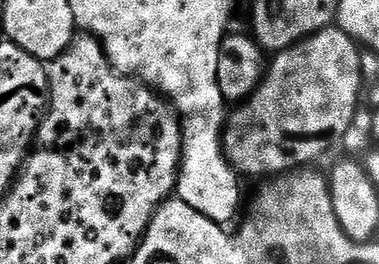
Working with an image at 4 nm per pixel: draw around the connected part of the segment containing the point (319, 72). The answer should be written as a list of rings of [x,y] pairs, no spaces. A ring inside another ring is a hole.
[[[329,26],[323,28],[321,32],[315,32],[313,36],[309,36],[307,40],[300,41],[299,44],[295,44],[293,48],[287,48],[285,52],[275,53],[274,59],[276,60],[267,65],[263,79],[260,84],[253,89],[251,96],[247,100],[243,101],[239,106],[231,109],[230,115],[227,117],[226,123],[222,128],[222,145],[224,147],[224,157],[228,160],[229,164],[236,169],[237,173],[241,177],[244,176],[264,176],[260,178],[271,178],[277,174],[283,174],[293,171],[301,166],[311,165],[312,160],[316,160],[324,151],[328,148],[328,143],[331,142],[332,136],[334,141],[340,142],[343,138],[343,134],[346,132],[346,128],[351,122],[360,100],[360,84],[362,85],[362,77],[360,73],[360,56],[361,49],[358,44],[351,37],[337,26]]]

